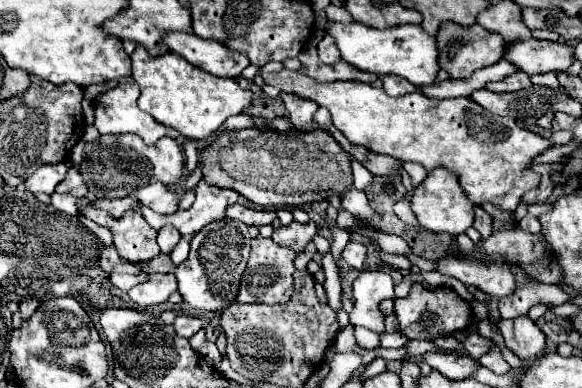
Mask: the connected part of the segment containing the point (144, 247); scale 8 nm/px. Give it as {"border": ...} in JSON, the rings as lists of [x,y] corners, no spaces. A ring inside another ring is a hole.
{"border":[[[84,207],[84,217],[108,227],[114,235],[114,245],[120,257],[130,263],[150,261],[160,253],[160,247],[156,243],[156,231],[136,209],[130,209],[120,219],[114,219],[110,213],[102,209]]]}

